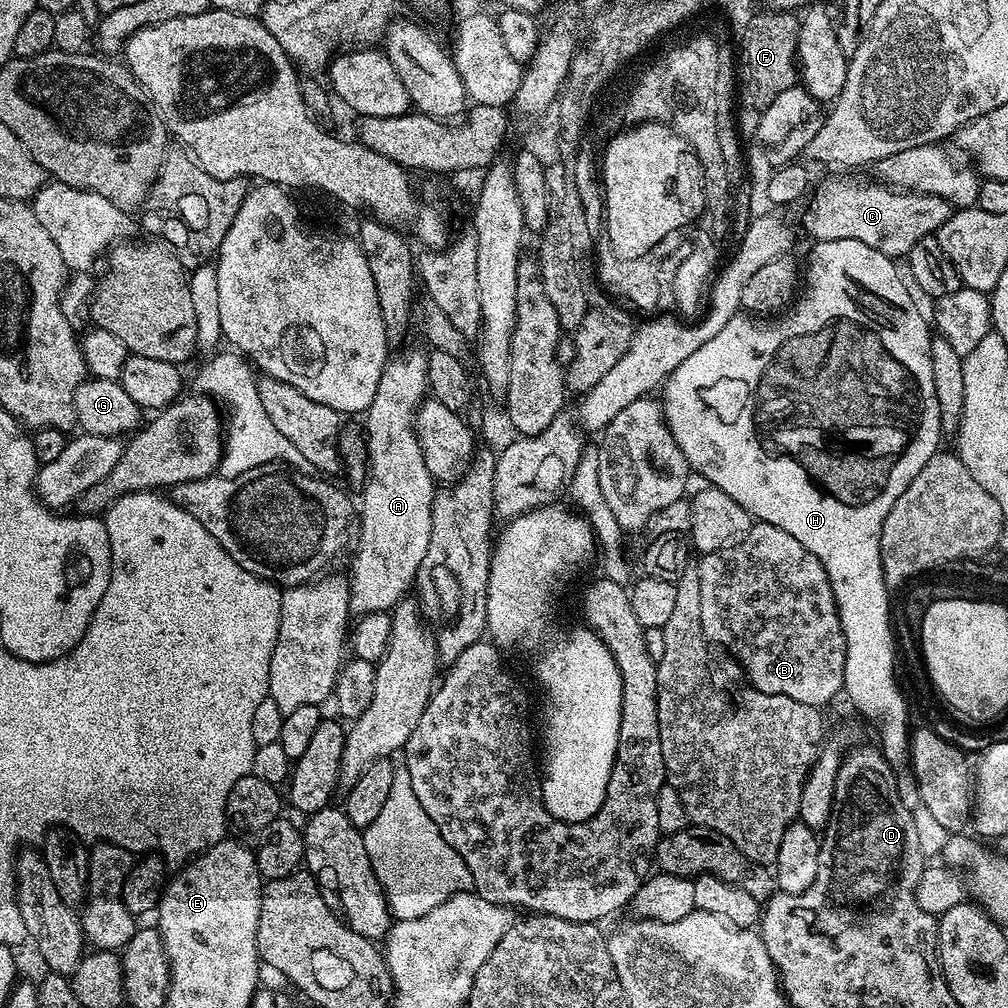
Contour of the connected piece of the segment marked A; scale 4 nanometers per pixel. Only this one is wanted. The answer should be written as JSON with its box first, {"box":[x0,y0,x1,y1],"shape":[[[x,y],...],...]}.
{"box":[348,348,434,618],"shape":[[[407,348],[385,364],[378,394],[363,417],[366,479],[364,501],[358,504],[360,541],[348,582],[348,610],[356,618],[371,612],[391,613],[413,587],[422,558],[426,558],[426,546],[430,546],[434,481],[426,470],[414,427],[416,410],[428,392],[428,357],[425,349]]]}

